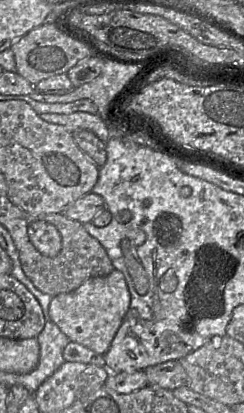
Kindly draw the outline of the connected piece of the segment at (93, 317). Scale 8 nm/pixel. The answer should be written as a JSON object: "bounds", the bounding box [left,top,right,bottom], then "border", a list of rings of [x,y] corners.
{"bounds":[48,269,130,355],"border":[[[114,269],[107,276],[90,278],[76,290],[53,297],[48,309],[49,318],[71,342],[104,355],[129,309],[130,299],[123,273]]]}

